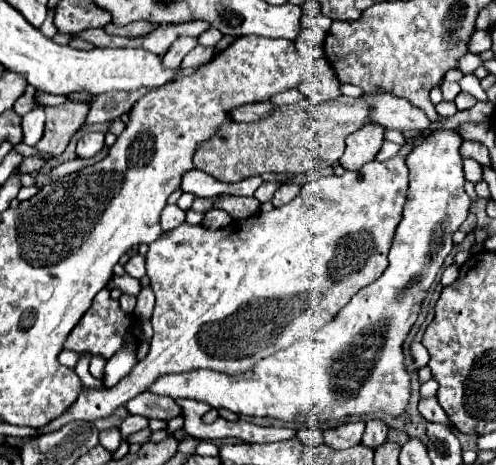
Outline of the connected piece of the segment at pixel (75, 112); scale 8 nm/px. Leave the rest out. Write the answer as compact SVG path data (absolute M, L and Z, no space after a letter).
M67 101L57 107L45 107L45 113L47 113L45 133L43 133L41 141L35 145L35 149L53 159L65 151L73 133L85 125L89 105L77 103L77 101Z

